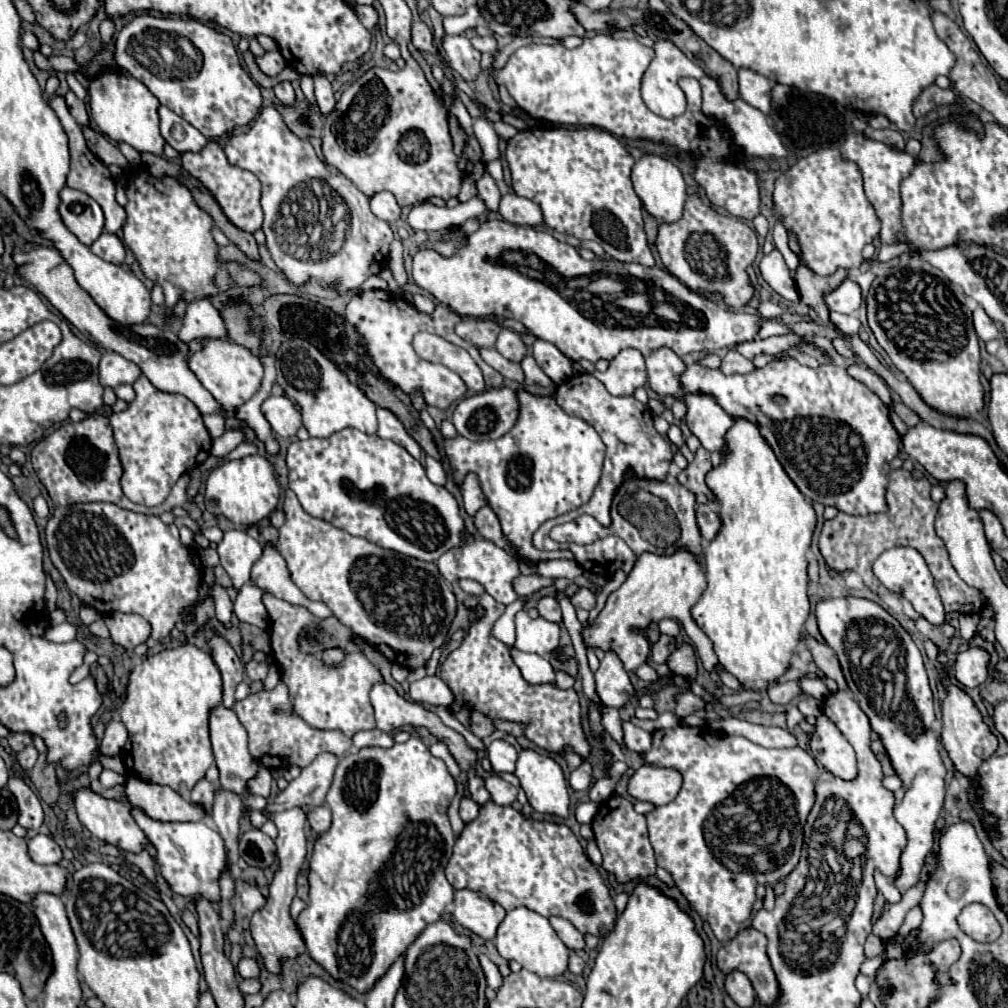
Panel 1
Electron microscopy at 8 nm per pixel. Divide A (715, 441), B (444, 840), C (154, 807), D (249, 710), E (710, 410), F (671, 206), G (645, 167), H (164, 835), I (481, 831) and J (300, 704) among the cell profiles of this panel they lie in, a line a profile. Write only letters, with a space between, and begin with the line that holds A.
A E
B
C
D
F G
H
I
J

